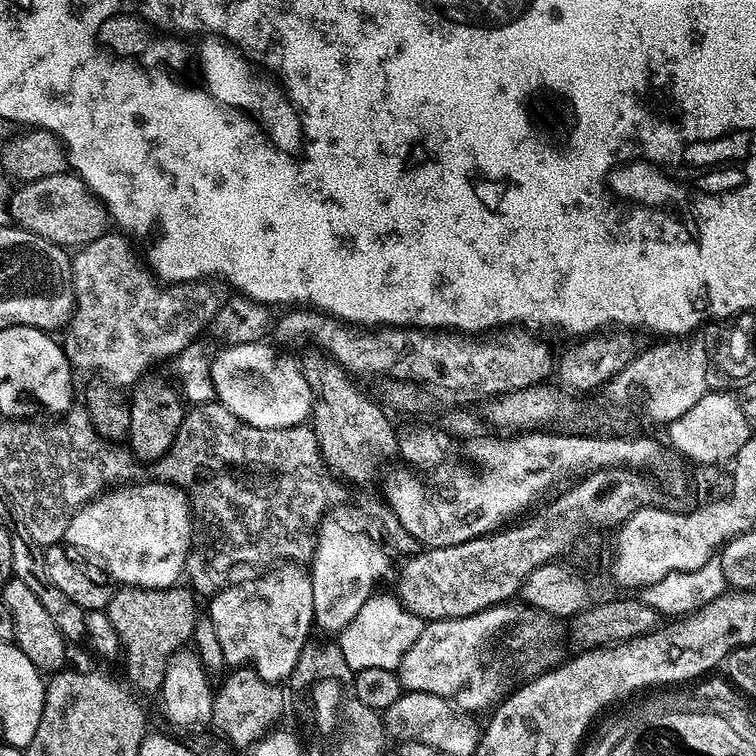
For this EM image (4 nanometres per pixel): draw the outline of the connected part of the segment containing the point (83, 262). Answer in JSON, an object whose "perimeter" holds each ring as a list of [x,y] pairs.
{"perimeter":[[[109,230],[105,236],[85,244],[72,256],[72,290],[76,312],[72,320],[72,336],[80,352],[73,351],[70,359],[77,369],[93,368],[101,372],[99,375],[105,381],[117,386],[135,385],[155,360],[164,360],[167,356],[175,358],[191,344],[196,344],[196,335],[213,323],[222,305],[219,294],[208,282],[169,283],[164,286],[168,288],[156,288],[157,277],[149,271],[141,257],[140,260],[136,257],[131,242],[127,235]]]}

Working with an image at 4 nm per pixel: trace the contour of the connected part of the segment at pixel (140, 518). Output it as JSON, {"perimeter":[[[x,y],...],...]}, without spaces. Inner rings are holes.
{"perimeter":[[[128,482],[105,490],[77,510],[66,526],[63,543],[69,549],[81,548],[94,559],[101,560],[117,585],[130,588],[173,587],[179,581],[176,579],[185,575],[188,553],[192,550],[192,505],[187,491],[177,484],[136,483]]]}

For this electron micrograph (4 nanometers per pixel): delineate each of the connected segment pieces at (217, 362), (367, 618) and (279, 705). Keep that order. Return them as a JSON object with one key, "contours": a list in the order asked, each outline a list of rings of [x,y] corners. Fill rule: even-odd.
{"contours":[[[[228,344],[213,360],[211,357],[210,371],[216,400],[226,406],[230,414],[255,428],[293,428],[311,417],[314,393],[310,382],[303,376],[299,359],[295,355],[280,356],[279,350],[268,344]]],[[[376,592],[362,604],[362,609],[358,610],[351,622],[338,634],[338,643],[346,664],[354,672],[362,669],[390,669],[395,671],[399,667],[402,657],[405,656],[406,650],[421,637],[424,626],[425,621],[420,616],[406,611],[404,605],[400,603],[399,597],[390,592],[389,594]]],[[[250,666],[233,667],[220,681],[220,689],[218,686],[214,692],[211,727],[216,727],[233,748],[251,749],[277,727],[276,719],[283,714],[284,704],[286,708],[285,693],[280,693],[277,685],[266,682]]]]}

